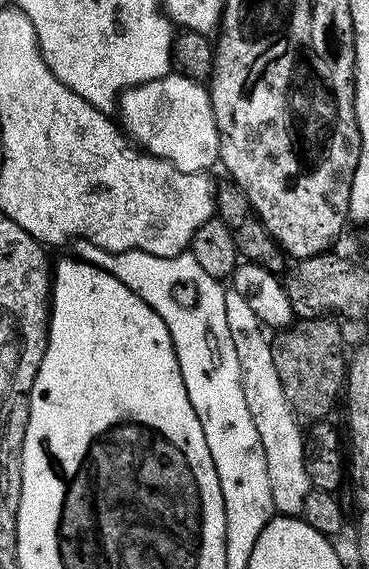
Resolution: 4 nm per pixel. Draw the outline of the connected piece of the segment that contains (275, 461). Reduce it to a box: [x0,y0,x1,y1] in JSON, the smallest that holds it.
[225,290,312,517]

